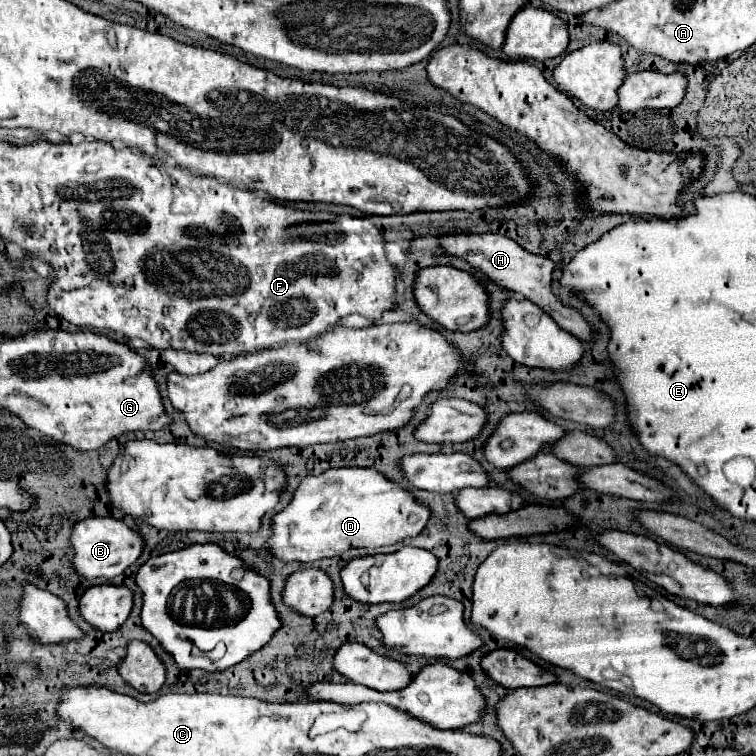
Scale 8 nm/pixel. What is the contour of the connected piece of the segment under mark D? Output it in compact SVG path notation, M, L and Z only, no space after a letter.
M341 467L341 469L327 469L321 475L307 475L299 487L293 491L293 499L289 505L275 513L273 523L271 523L271 537L265 541L263 549L267 549L275 559L283 559L287 563L297 561L297 563L313 563L323 557L335 557L341 555L343 551L351 547L383 547L383 545L393 545L405 537L415 537L421 533L429 519L429 509L413 499L413 495L391 481L387 481L381 473L375 469L351 469L351 467Z

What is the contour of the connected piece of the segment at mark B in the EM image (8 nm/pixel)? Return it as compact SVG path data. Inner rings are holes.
M87 517L71 529L71 565L75 573L83 579L113 579L121 575L129 565L137 561L143 549L143 539L139 533L131 531L125 523L113 517Z

